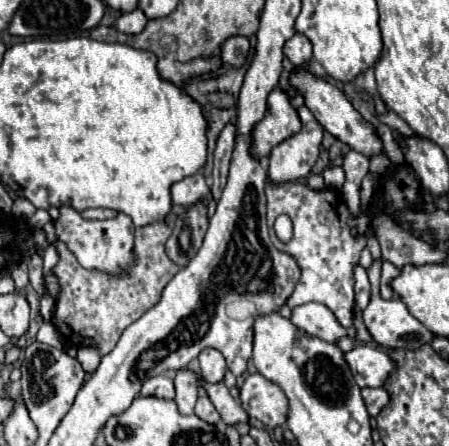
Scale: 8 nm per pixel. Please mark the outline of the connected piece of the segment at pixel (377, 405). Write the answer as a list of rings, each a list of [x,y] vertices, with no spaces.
[[[363,388],[361,396],[365,400],[365,408],[367,408],[369,416],[377,416],[381,412],[381,408],[389,402],[385,388]]]

